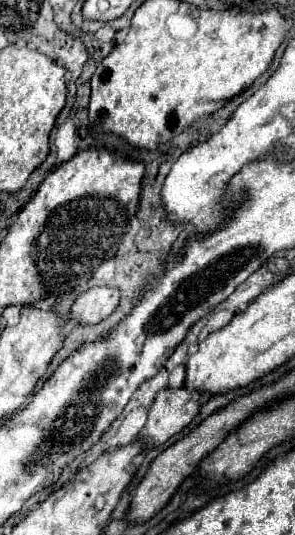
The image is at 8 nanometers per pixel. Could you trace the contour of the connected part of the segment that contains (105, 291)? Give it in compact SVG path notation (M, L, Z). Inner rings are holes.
M94 286L76 298L70 318L74 322L96 324L110 316L120 304L120 290L110 286Z

